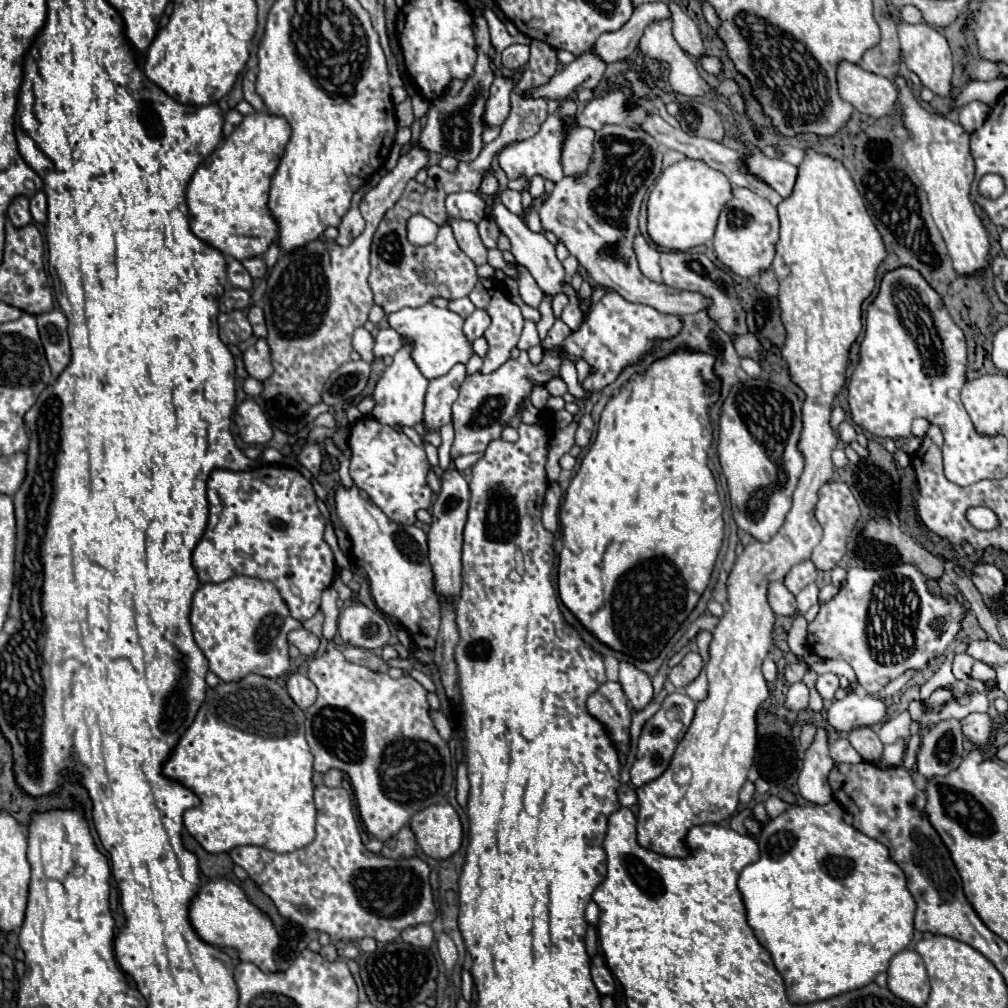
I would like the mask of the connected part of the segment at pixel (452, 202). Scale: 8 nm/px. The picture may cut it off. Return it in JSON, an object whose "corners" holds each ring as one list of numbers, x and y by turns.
{"corners":[[455,192,455,194,447,196,447,212,451,218,471,220,471,222,479,224,479,220,483,218,485,206,487,206,487,202,483,200,483,196,479,196,475,192]]}

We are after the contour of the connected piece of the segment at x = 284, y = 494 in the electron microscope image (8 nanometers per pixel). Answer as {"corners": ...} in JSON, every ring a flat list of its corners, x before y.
{"corners":[[261,464,253,470,233,472,233,470,213,470,207,480,207,500,209,500,209,522,203,538,193,550,193,568,205,582,223,582,235,574,253,576,259,580,269,580,277,586,291,616,299,622,309,620,319,610,321,592,331,586,335,578,335,558,333,550,324,540,325,520,317,508,315,492,311,482,293,468]]}

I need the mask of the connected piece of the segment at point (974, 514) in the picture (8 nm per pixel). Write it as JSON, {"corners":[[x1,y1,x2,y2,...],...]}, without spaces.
{"corners":[[983,506,971,508,971,510,967,512,967,519,979,530,993,530,993,528,999,524,997,516,995,516,989,508,983,508]]}

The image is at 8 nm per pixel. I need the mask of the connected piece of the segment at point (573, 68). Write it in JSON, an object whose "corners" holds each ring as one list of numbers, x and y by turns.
{"corners":[[591,52,581,54,575,62,565,66,559,74,555,74,547,84,537,86,529,92,531,98,545,100,565,100,569,94,579,90,593,90,605,72,605,62,593,56]]}

